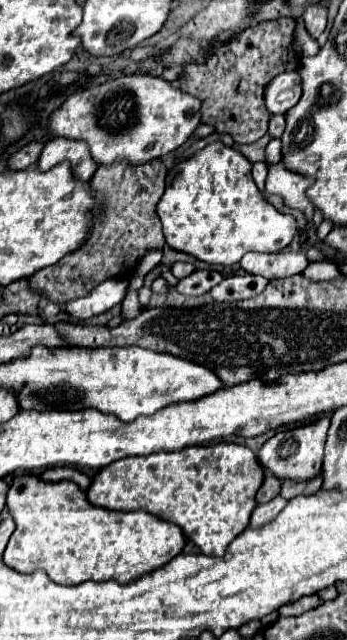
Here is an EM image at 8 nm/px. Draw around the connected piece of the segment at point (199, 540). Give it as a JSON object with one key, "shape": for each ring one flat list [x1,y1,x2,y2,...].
{"shape":[[215,443,215,445,195,445,173,453,153,453,147,457,125,457,109,467,101,469,91,481,87,497,93,505,111,511,137,511,145,509,165,521,171,521,183,529,183,535,191,539,201,553,222,557,229,543,245,531,251,511,255,509,255,493,263,483,263,467,249,447,235,443]]}

